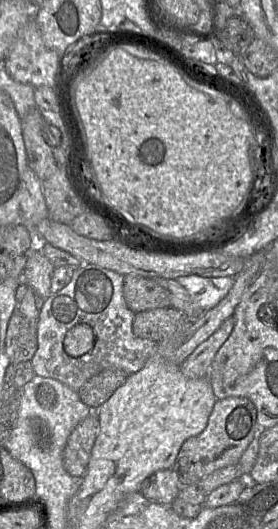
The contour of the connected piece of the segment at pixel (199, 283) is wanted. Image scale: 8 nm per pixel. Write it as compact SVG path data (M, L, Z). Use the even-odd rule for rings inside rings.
M181 276L176 279L199 307L199 315L214 308L230 291L233 277Z

